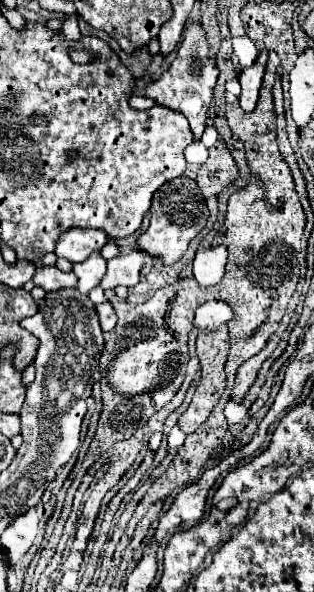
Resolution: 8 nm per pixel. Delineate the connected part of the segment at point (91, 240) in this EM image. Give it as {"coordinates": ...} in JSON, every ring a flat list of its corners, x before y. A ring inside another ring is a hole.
{"coordinates":[[69,229,57,241,57,257,65,257,71,263,83,261,93,251,99,251,109,241,109,235,101,229]]}

